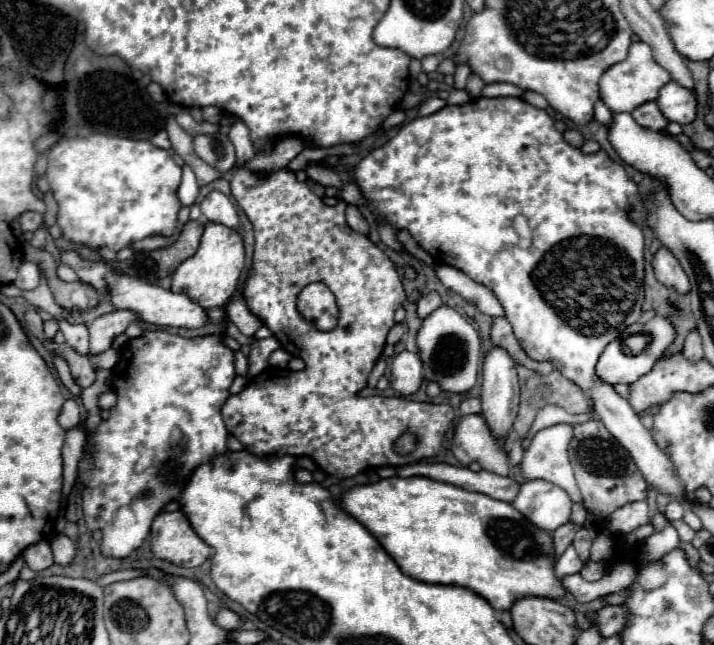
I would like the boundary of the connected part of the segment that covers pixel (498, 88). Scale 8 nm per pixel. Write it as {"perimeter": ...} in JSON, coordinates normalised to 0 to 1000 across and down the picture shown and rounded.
{"perimeter":[[[685,129],[676,135],[676,150],[730,150],[735,141],[716,129]]]}

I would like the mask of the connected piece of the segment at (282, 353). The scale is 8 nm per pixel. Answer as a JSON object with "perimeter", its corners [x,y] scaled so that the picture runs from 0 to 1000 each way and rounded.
{"perimeter":[[[388,541],[388,544],[382,544],[380,553],[377,553],[377,566],[380,566],[380,569],[399,572],[402,563],[405,563],[405,557],[408,557],[408,550],[405,550],[399,541]]]}

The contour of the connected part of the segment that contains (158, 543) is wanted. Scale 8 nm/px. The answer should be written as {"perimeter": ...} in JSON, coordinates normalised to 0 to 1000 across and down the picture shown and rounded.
{"perimeter":[[[254,792],[223,795],[211,814],[209,836],[217,864],[254,879],[279,879],[296,860],[296,848],[276,833]]]}

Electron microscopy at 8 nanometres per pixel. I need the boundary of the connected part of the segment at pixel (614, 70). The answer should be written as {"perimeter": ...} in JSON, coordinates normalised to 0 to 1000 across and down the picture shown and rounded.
{"perimeter":[[[889,64],[881,73],[881,82],[873,95],[856,101],[839,122],[839,144],[842,144],[842,157],[859,172],[887,172],[889,166],[906,160],[906,157],[917,157],[920,153],[920,141],[937,126],[937,113],[915,91],[915,79],[906,67],[901,64]]]}

